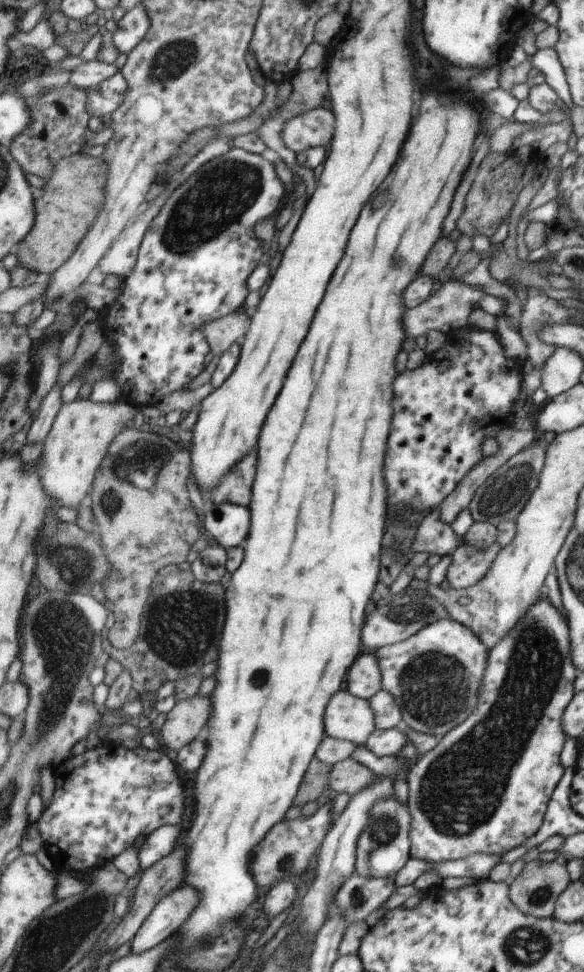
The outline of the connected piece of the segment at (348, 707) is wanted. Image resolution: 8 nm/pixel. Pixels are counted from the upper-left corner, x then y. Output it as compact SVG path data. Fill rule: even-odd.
M340 692L328 706L326 714L328 735L364 745L376 729L376 715L369 700Z

